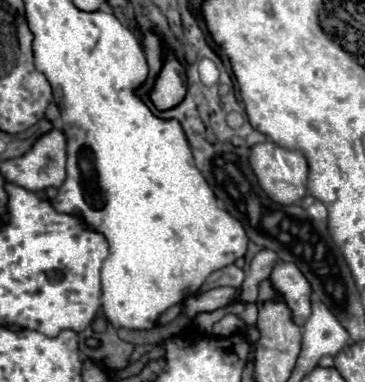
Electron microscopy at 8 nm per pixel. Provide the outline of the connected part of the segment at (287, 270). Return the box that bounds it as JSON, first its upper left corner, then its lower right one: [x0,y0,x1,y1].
[272,263,310,327]

